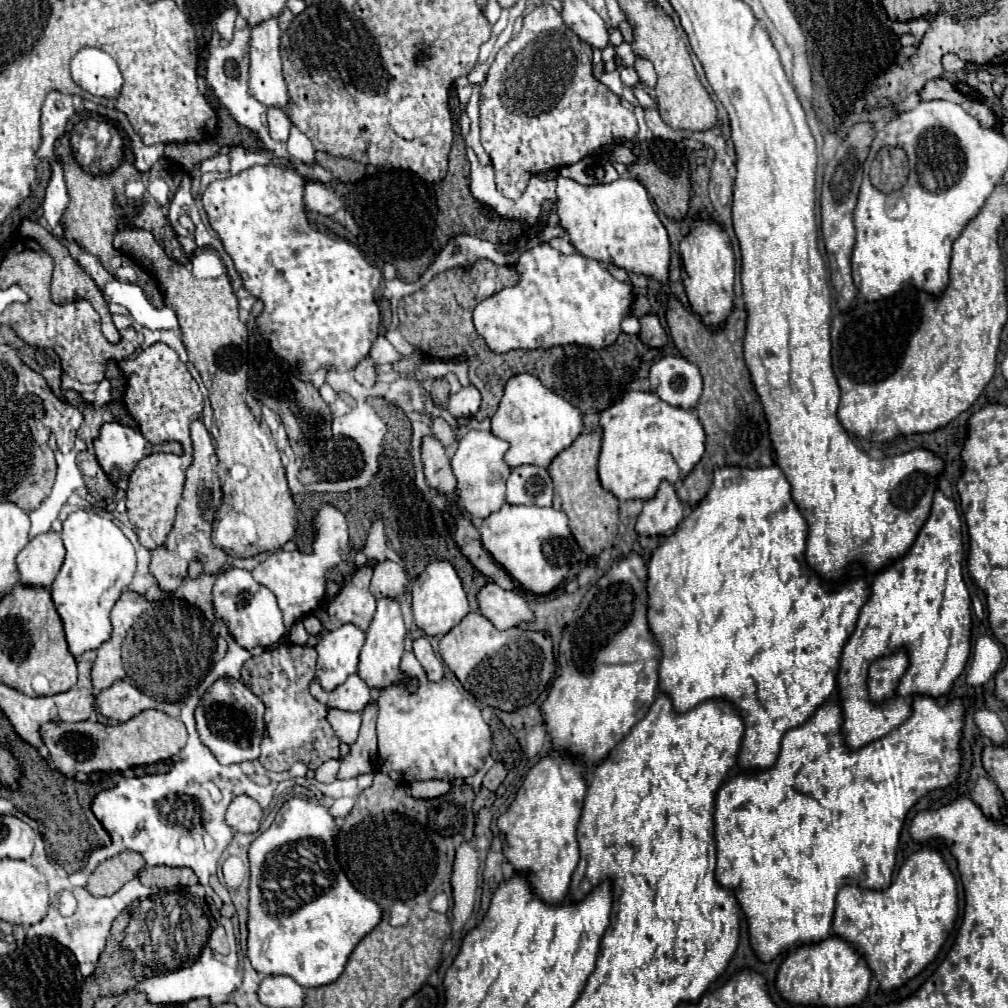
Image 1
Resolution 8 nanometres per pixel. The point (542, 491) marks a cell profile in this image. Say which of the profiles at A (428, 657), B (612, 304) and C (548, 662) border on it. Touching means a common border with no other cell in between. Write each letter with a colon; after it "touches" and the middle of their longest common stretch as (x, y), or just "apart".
A: apart
B: apart
C: apart

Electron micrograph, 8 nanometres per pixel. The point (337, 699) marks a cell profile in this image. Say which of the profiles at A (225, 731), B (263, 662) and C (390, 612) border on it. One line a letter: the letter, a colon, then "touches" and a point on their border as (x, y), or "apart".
A: apart
B: touches (314, 696)
C: touches (363, 680)

